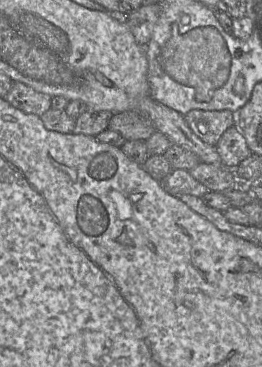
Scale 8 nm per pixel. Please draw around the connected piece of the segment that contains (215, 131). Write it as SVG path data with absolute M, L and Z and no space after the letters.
M190 110L184 115L192 131L205 143L216 146L222 134L236 125L236 113L230 110Z

